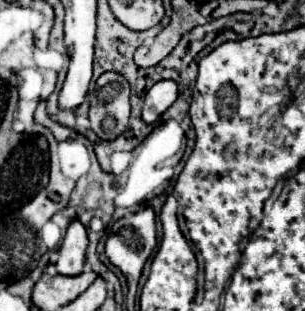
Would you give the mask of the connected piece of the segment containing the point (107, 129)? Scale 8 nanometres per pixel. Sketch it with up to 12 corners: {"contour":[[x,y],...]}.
{"contour":[[104,72],[90,98],[90,128],[114,140],[130,120],[130,86]]}

